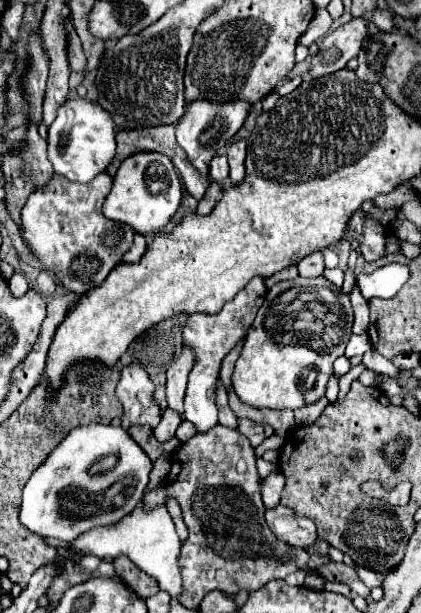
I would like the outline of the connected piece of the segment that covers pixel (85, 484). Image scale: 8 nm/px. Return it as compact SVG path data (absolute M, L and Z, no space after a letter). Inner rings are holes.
M79 426L71 430L71 434L27 480L23 488L21 524L29 532L43 538L73 542L85 530L113 524L129 514L143 498L151 468L151 458L137 446L137 442L133 442L133 438L121 426ZM109 454L117 456L115 468L103 474L89 474L91 466ZM109 488L113 488L113 500L107 498L105 490Z

